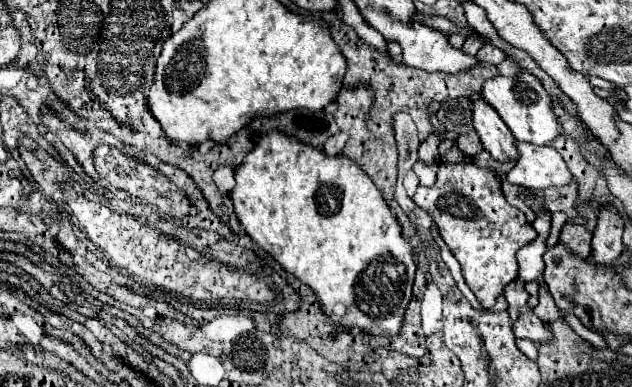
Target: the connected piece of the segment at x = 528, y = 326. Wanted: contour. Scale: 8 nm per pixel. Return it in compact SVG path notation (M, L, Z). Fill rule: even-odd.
M522 311L520 319L512 325L516 337L526 337L534 341L536 345L540 343L550 343L552 333L548 331L548 325L544 325L532 311Z

